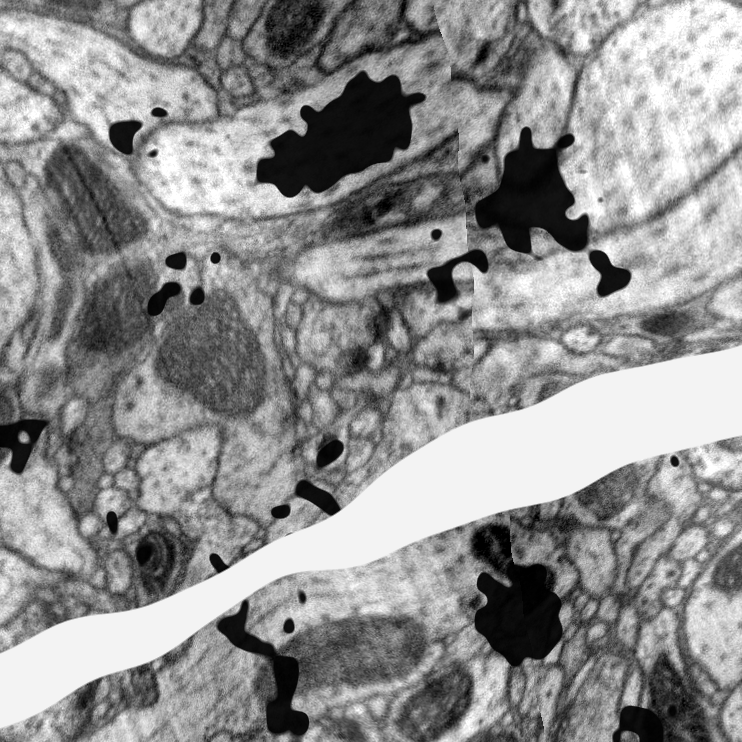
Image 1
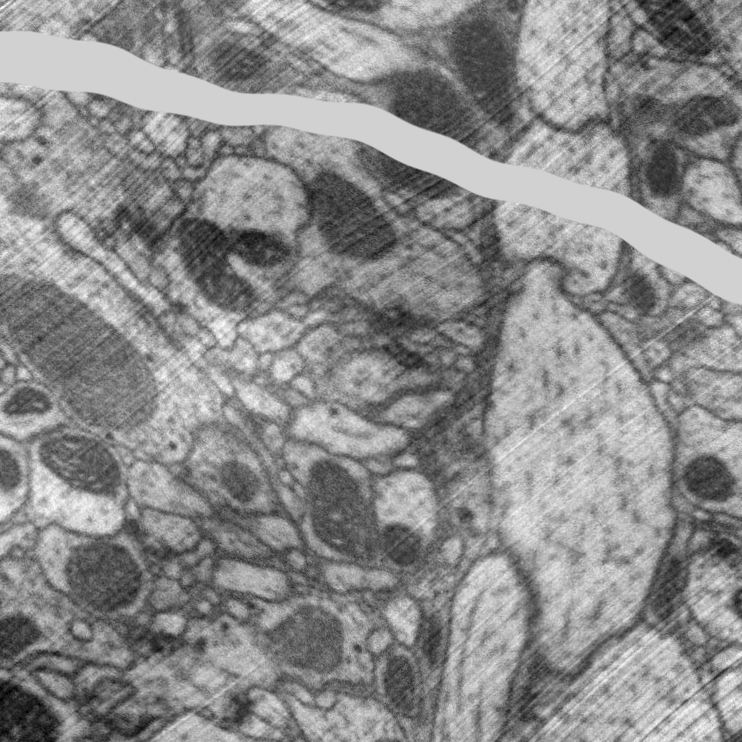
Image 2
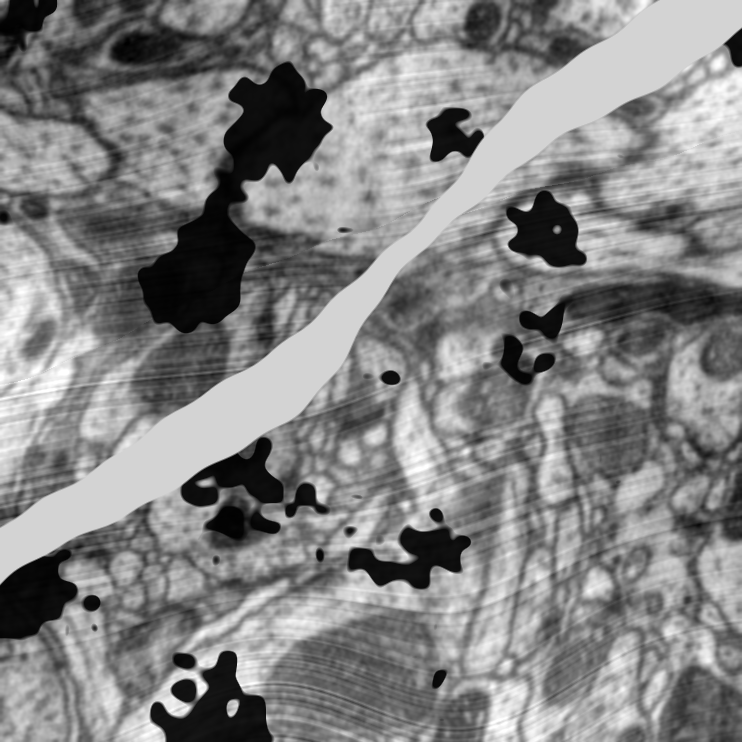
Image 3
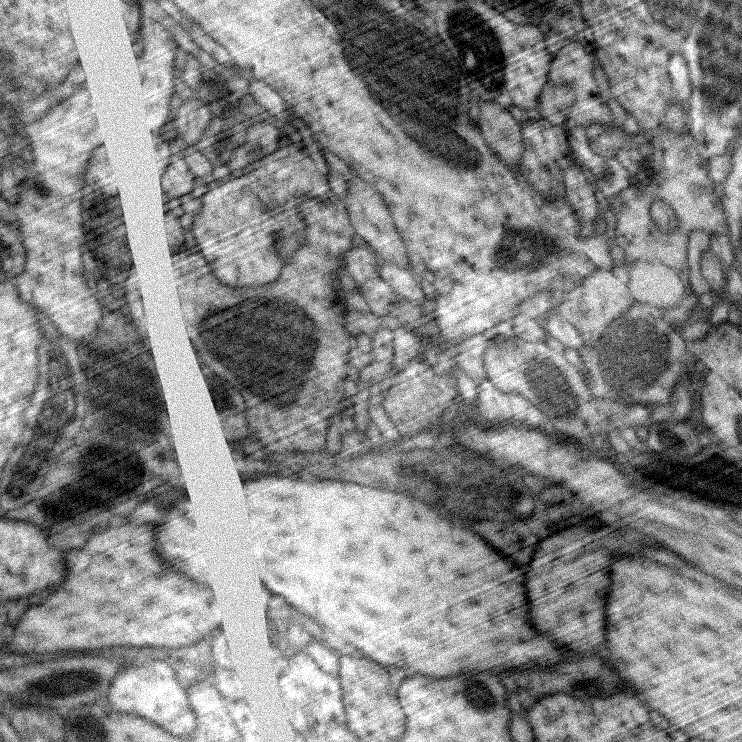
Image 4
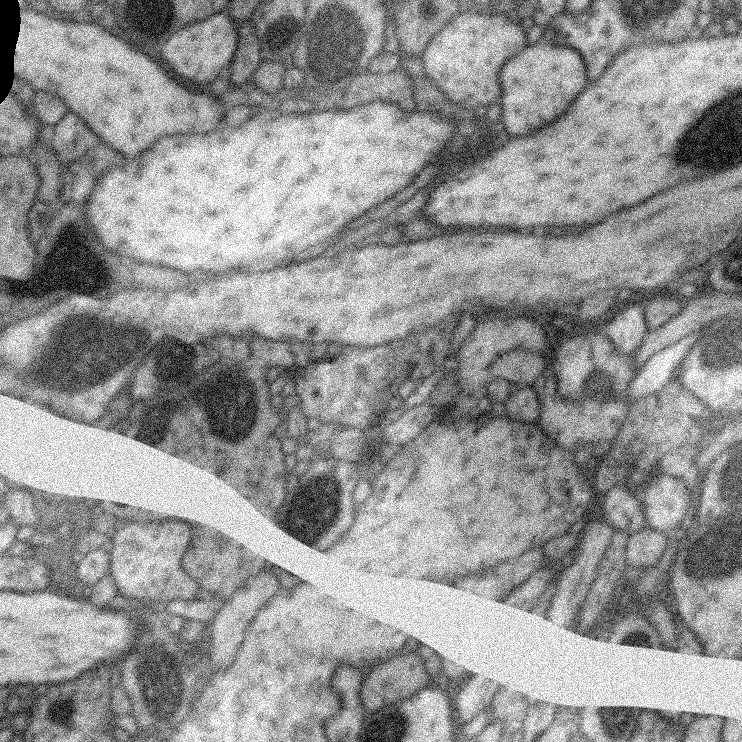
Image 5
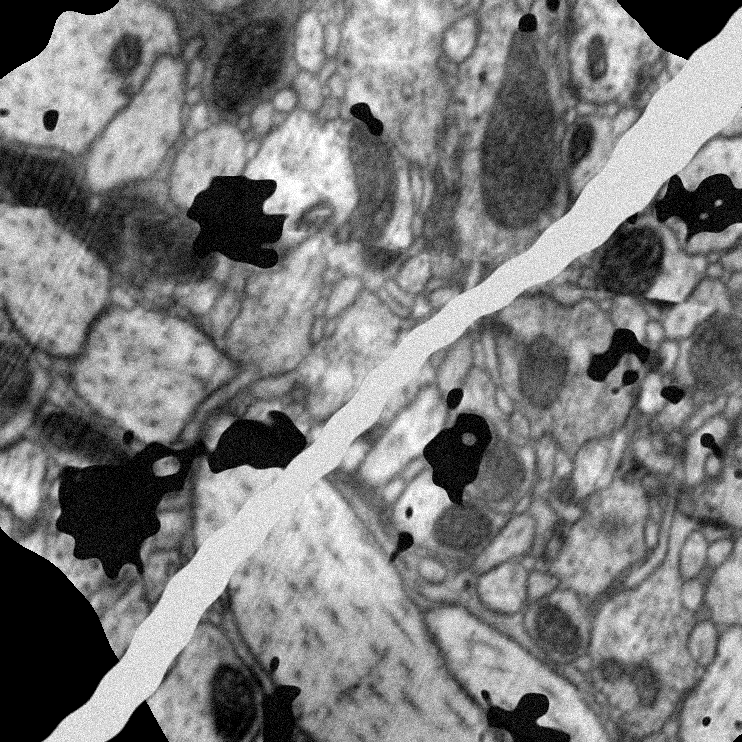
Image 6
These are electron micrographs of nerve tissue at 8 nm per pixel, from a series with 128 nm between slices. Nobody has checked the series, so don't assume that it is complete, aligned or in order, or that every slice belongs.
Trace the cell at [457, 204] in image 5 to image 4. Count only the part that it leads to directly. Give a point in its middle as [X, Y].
[724, 666]

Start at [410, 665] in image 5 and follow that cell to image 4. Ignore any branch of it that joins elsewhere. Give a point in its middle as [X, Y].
[503, 133]

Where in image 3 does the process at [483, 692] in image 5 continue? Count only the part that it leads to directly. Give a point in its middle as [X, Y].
[567, 547]

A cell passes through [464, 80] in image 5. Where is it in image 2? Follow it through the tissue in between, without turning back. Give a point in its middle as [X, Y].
[734, 467]

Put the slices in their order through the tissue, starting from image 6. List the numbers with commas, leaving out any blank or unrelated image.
6, 2, 3, 4, 1, 5

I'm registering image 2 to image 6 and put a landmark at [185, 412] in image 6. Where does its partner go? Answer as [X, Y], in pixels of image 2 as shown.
[552, 286]

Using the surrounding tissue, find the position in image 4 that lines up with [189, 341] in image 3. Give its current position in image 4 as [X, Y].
[257, 382]

